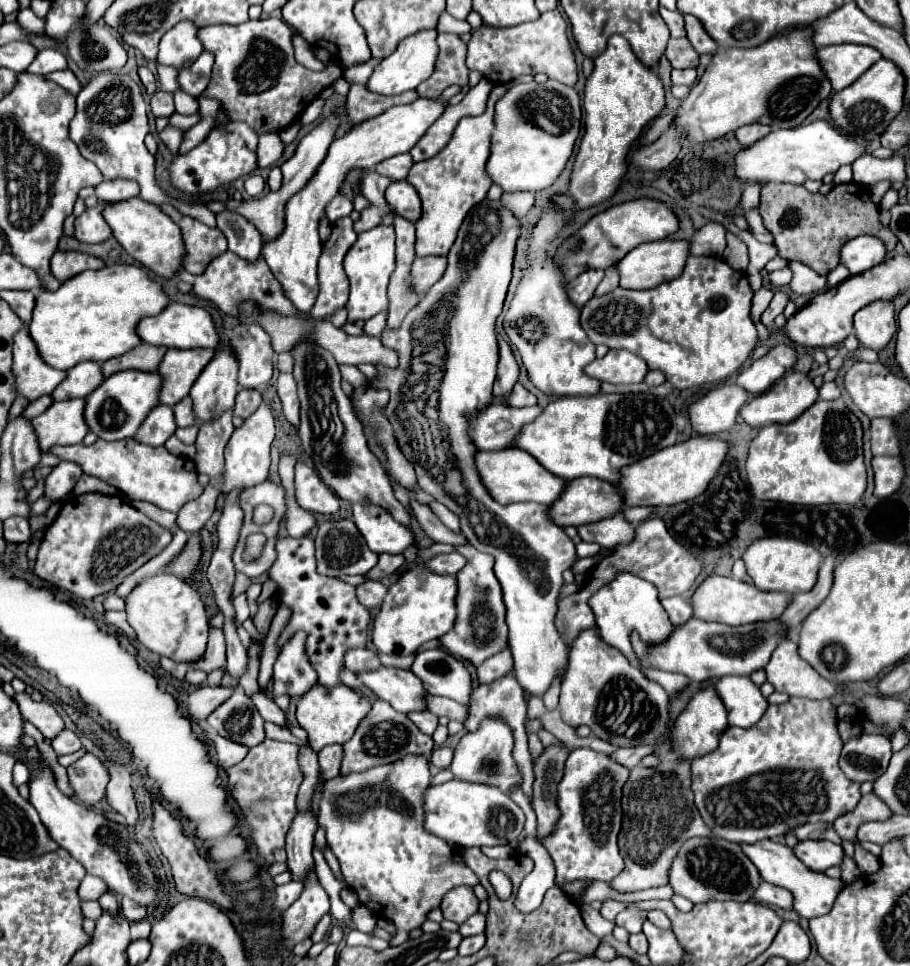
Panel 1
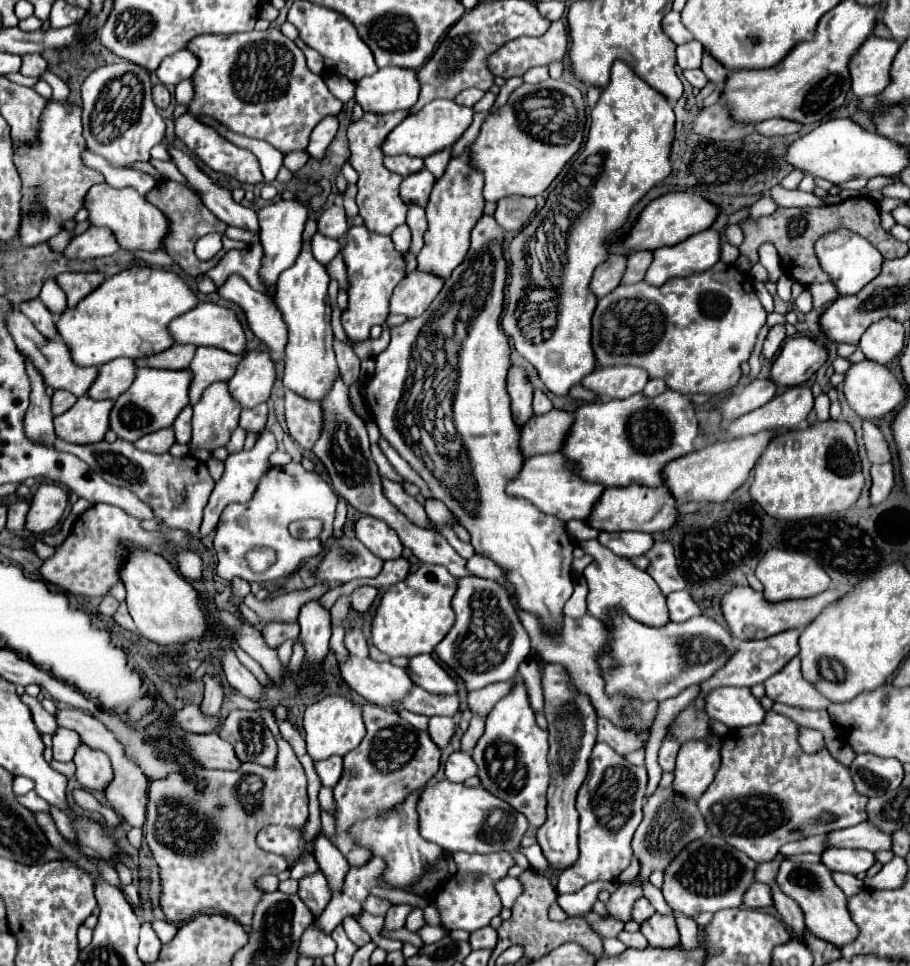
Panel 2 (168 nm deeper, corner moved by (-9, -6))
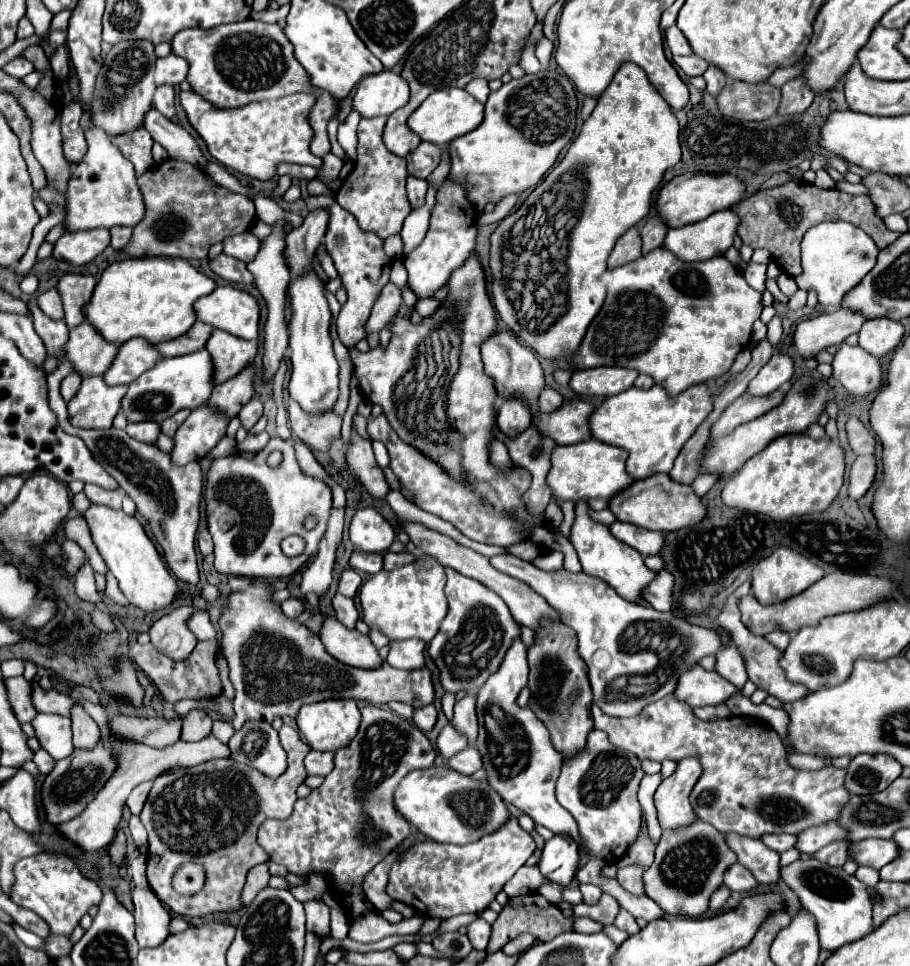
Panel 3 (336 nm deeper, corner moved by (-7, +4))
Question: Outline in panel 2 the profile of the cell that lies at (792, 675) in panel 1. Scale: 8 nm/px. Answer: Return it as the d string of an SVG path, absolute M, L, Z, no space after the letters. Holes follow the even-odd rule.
M794 656L778 674L770 676L766 682L766 696L774 702L808 708L808 710L824 710L830 706L830 700L816 690L814 684L806 682L800 672L800 658Z

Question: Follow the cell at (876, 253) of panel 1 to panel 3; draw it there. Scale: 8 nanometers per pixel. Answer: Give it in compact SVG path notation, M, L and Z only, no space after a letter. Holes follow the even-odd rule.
M822 222L810 228L802 238L802 274L796 278L798 286L806 292L814 290L818 302L824 308L840 308L848 290L860 284L860 280L874 268L878 248L874 240L848 222Z

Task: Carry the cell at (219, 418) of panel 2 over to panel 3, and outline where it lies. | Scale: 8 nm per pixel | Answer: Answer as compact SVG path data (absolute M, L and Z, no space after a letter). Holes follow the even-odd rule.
M208 404L192 410L188 420L174 434L174 448L170 452L172 464L184 466L204 458L226 434L228 420L228 416L212 410Z

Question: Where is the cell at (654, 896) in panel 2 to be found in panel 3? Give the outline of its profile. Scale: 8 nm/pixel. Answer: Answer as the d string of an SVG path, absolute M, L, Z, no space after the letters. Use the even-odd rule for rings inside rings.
M640 830L636 840L632 842L632 848L628 848L628 852L622 856L622 860L616 866L642 864L644 868L648 868L654 860L654 850L656 850L656 842L650 838L648 830Z

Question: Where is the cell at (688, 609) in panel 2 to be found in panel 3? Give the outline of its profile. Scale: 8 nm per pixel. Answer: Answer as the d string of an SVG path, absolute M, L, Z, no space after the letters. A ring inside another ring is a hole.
M660 570L656 578L644 588L642 596L652 604L656 610L670 610L674 606L674 596L672 596L672 586L674 578L670 572Z

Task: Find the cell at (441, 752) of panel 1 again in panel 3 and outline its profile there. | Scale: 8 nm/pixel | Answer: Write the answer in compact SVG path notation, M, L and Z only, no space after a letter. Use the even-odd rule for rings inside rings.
M464 748L460 754L456 754L448 760L448 766L460 774L472 776L476 770L482 768L482 758L476 748Z

